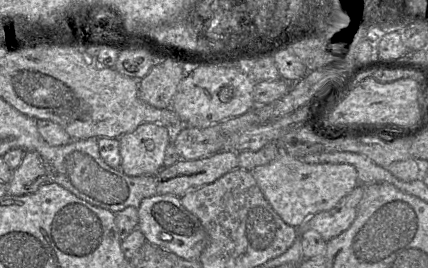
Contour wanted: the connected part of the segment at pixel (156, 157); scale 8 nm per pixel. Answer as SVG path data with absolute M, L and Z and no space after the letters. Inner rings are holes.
M143 123L119 139L120 169L128 176L157 175L164 168L166 148L173 142L173 132L159 123Z

